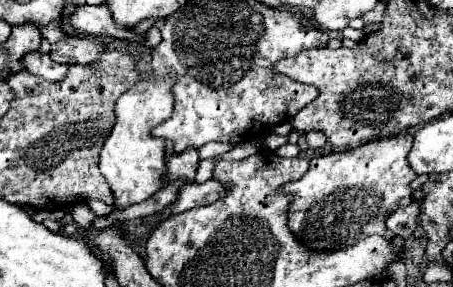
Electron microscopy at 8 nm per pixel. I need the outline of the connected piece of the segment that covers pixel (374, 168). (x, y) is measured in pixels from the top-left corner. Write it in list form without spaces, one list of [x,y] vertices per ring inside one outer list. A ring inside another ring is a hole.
[[[399,134],[383,142],[369,142],[369,146],[359,146],[359,150],[353,152],[333,152],[313,158],[301,180],[283,184],[277,190],[279,194],[291,196],[287,228],[313,252],[335,252],[355,246],[373,234],[393,238],[385,228],[385,220],[395,208],[407,206],[413,190],[421,189],[428,180],[425,174],[417,177],[407,162],[411,144],[411,134]]]

